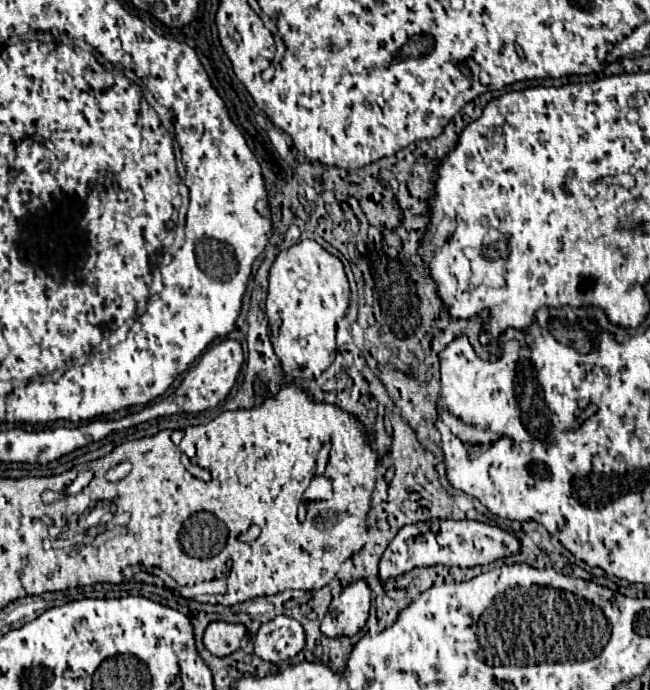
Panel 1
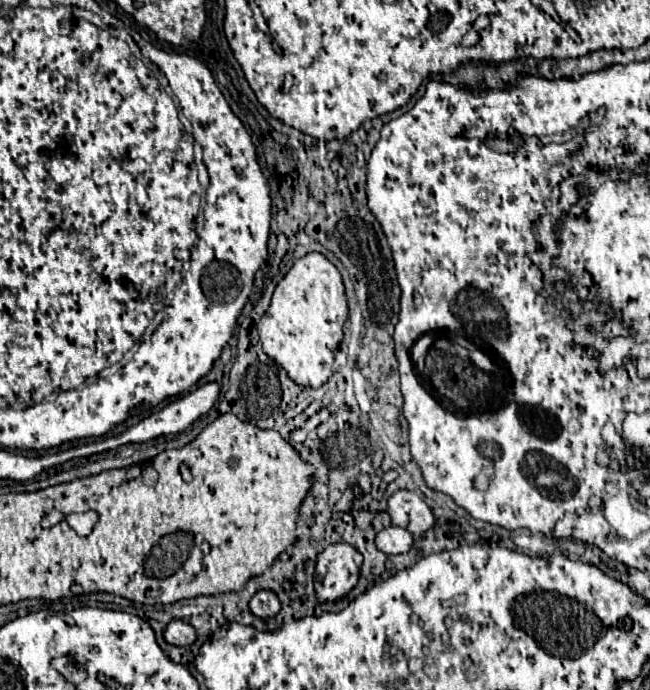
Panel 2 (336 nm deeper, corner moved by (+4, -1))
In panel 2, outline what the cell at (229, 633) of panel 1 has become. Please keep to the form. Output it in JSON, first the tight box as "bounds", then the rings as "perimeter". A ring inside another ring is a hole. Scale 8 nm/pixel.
{"bounds":[163,620,195,646],"perimeter":[[[171,620],[163,630],[163,638],[167,644],[189,646],[195,642],[195,630],[193,630],[193,626],[189,626],[181,620]]]}

